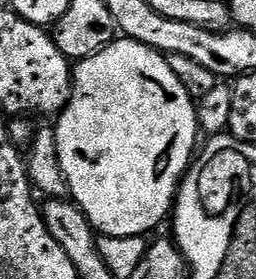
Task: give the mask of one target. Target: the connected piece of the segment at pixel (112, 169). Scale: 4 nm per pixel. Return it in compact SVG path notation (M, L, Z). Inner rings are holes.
M118 38L115 39L113 44L109 44L107 48L100 50L100 54L96 54L87 60L77 61L72 72L70 100L57 117L56 123L58 123L58 129L53 129L52 135L56 138L60 166L66 175L66 185L70 187L73 203L81 208L82 213L89 218L95 232L102 236L146 236L165 216L167 219L171 215L178 195L178 185L182 183L182 178L186 175L192 163L192 157L195 155L196 145L199 143L200 129L198 127L198 109L195 97L190 96L188 90L184 90L180 78L176 78L176 74L172 74L170 61L163 53L135 40Z

